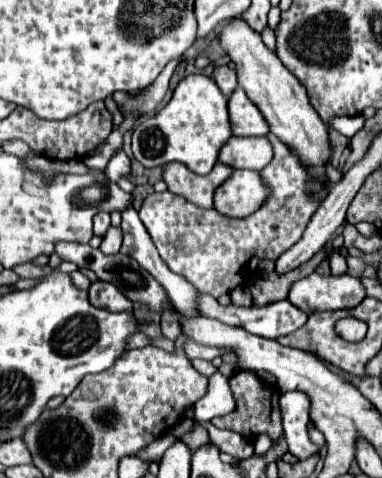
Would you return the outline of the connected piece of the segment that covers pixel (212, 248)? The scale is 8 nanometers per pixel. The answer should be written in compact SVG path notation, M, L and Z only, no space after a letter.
M269 133L267 139L273 143L275 157L261 171L261 177L273 189L273 193L253 215L227 217L214 207L195 207L193 203L169 191L151 193L141 203L139 217L167 267L173 273L183 275L199 291L213 297L229 293L237 285L245 285L245 279L257 271L259 259L275 261L283 251L295 245L301 239L309 219L313 217L313 211L317 211L317 203L321 203L321 199L331 191L333 183L325 175L319 189L307 191L307 183L313 179L305 165L299 163L297 155L293 155L293 151L273 133Z

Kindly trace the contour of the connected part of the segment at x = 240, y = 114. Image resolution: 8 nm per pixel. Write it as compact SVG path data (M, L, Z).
M237 87L229 99L229 117L233 135L237 137L261 137L269 133L269 123L265 123L257 105L245 97L241 87Z

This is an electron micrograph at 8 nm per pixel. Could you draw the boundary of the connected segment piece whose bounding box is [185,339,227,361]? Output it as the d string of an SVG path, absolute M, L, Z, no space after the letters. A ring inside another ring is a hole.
M187 339L185 353L187 353L189 359L207 359L207 361L211 361L213 357L223 355L223 353L227 353L227 351L225 351L225 349L215 349L215 347L203 347L203 345L199 345L199 343Z

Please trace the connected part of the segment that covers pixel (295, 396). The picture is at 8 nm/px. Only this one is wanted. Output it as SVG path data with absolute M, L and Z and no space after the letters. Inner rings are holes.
M301 391L281 393L281 413L283 413L283 431L289 451L299 459L307 459L309 455L317 453L319 447L311 443L307 435L309 395L301 395Z

